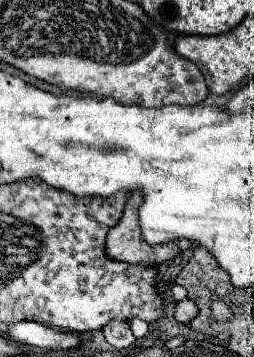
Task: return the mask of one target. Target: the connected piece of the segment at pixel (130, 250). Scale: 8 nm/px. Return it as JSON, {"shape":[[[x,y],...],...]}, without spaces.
{"shape":[[[133,193],[131,199],[125,205],[125,211],[119,219],[119,223],[109,231],[107,235],[107,255],[111,259],[123,259],[127,263],[149,263],[159,265],[171,255],[177,255],[179,251],[188,249],[192,242],[181,239],[179,243],[161,243],[159,247],[151,247],[143,243],[141,231],[139,231],[139,203],[143,203],[143,195]]]}

